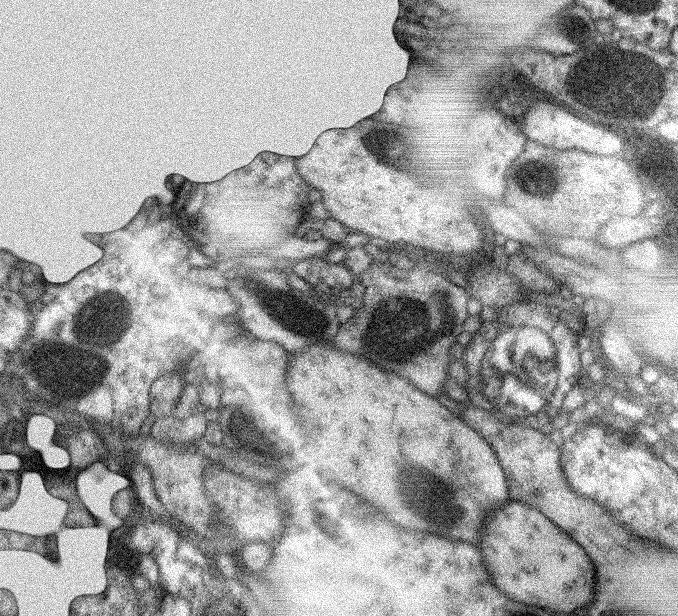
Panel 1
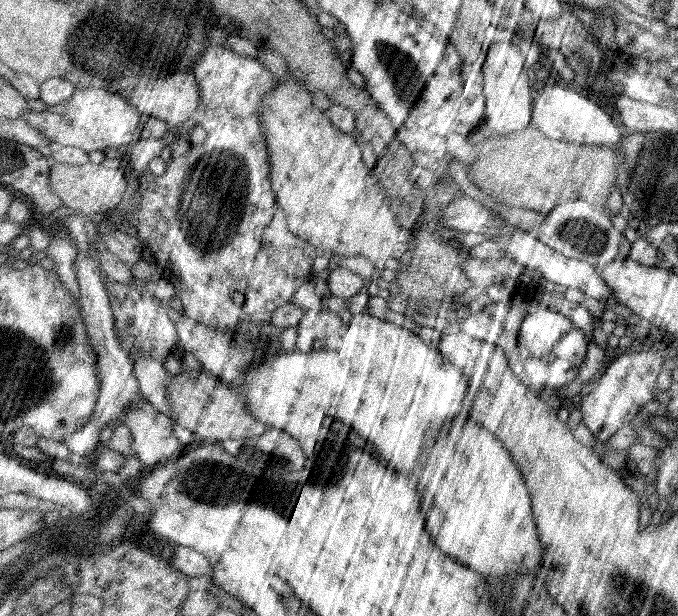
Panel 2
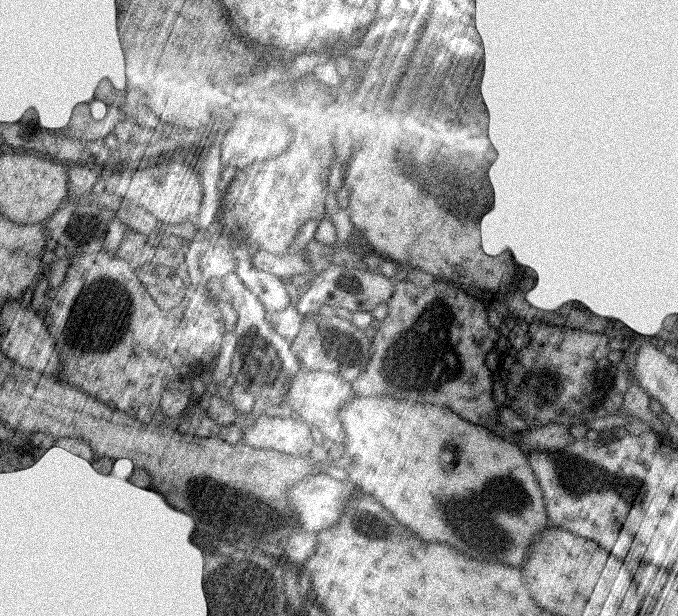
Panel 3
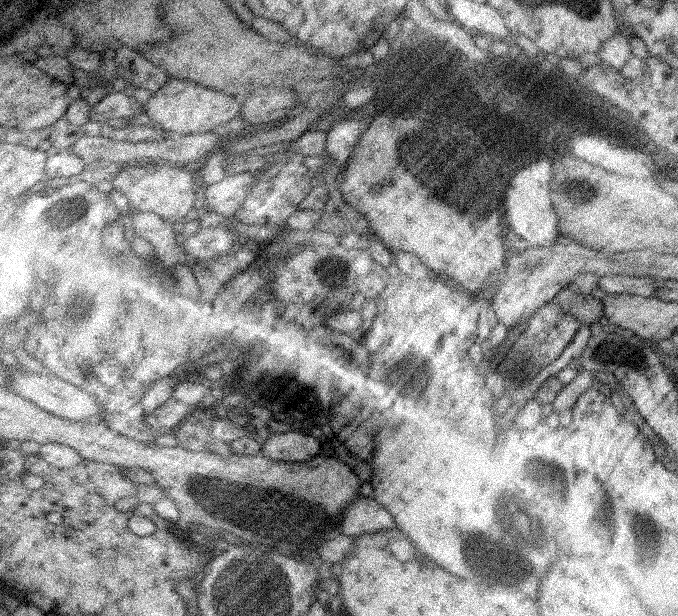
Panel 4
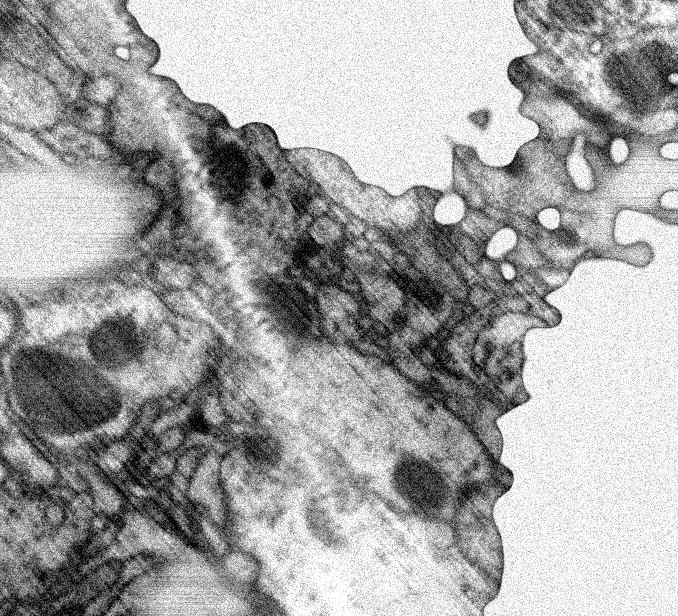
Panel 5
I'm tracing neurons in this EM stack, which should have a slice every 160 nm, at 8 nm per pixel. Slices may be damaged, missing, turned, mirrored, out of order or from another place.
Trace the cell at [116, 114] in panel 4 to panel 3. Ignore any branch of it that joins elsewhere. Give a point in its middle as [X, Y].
[79, 120]

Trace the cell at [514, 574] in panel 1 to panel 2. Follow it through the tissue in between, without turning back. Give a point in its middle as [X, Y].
[473, 500]

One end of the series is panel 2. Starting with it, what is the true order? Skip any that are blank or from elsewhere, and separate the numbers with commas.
2, 5, 1, 3, 4

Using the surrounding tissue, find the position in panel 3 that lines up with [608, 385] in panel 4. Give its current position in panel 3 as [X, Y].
[648, 404]

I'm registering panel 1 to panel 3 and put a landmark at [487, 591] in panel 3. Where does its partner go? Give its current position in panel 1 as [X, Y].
[468, 586]

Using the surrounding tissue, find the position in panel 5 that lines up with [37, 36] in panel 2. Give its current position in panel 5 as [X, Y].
[67, 21]

